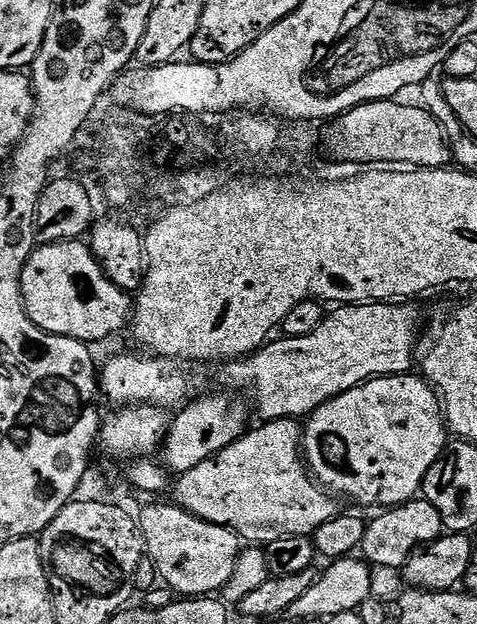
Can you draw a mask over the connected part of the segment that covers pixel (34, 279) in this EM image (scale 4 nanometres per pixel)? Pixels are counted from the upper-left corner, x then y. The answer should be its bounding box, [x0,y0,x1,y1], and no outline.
[22,240,132,343]

